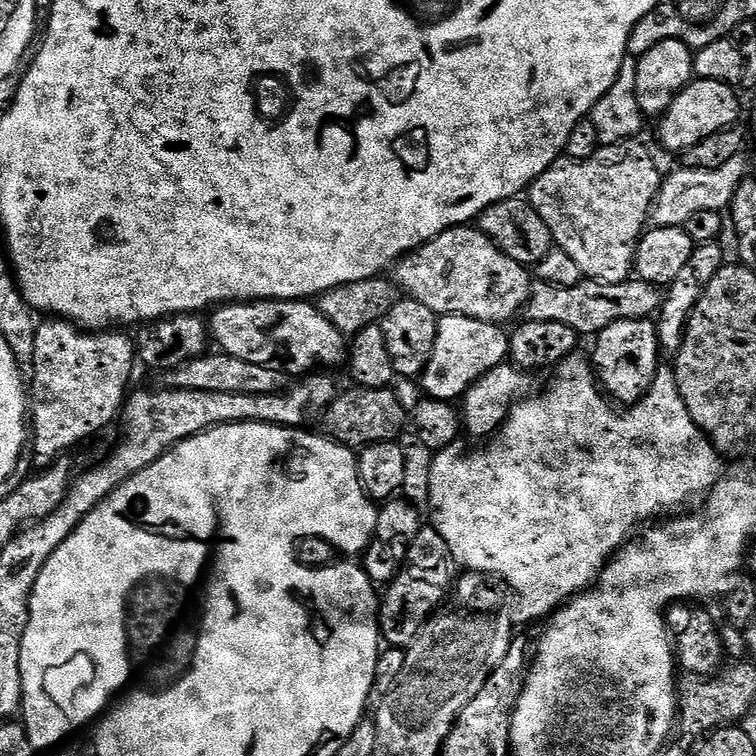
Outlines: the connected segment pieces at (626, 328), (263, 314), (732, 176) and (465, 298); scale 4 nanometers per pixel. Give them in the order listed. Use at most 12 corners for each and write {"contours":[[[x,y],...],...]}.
{"contours":[[[655,319],[596,333],[590,363],[617,405],[637,404],[662,366]],[[308,300],[219,305],[219,351],[292,378],[336,370],[349,337]],[[747,155],[718,170],[677,167],[663,177],[651,227],[682,228],[694,214],[723,213]],[[476,226],[396,261],[394,279],[437,317],[501,326],[533,273]]]}

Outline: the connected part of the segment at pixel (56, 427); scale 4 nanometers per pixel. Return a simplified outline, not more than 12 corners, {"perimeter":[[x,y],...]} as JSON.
{"perimeter":[[45,319],[32,340],[36,468],[121,415],[131,335]]}

